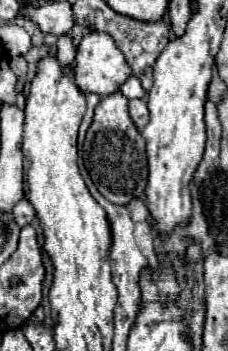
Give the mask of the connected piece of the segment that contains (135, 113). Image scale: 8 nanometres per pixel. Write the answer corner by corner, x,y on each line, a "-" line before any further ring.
130,100
130,116
138,130
142,130
148,122
148,106
146,100

